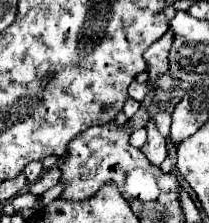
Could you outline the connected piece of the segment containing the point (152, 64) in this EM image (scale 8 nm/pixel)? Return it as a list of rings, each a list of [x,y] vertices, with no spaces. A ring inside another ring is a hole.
[[[165,33],[165,37],[157,39],[147,51],[145,51],[145,61],[147,61],[147,73],[149,73],[149,83],[155,83],[161,75],[167,73],[167,67],[169,67],[169,45],[173,41],[173,33]]]

